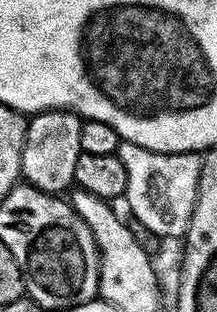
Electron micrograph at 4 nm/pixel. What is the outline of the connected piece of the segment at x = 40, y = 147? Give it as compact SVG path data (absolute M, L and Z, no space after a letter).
M41 111L39 115L33 115L28 119L28 132L22 149L22 165L20 173L23 182L48 195L60 195L74 183L74 165L78 165L80 156L80 124L82 120L73 111Z

